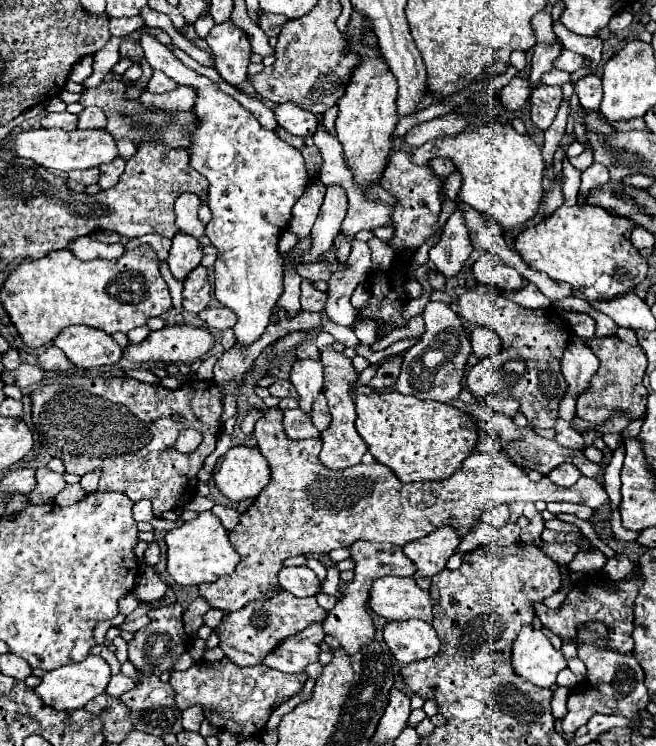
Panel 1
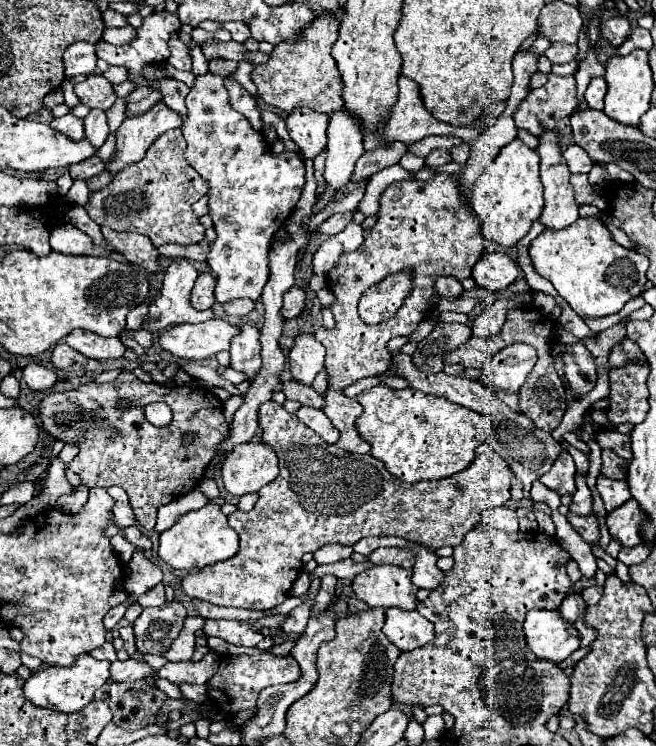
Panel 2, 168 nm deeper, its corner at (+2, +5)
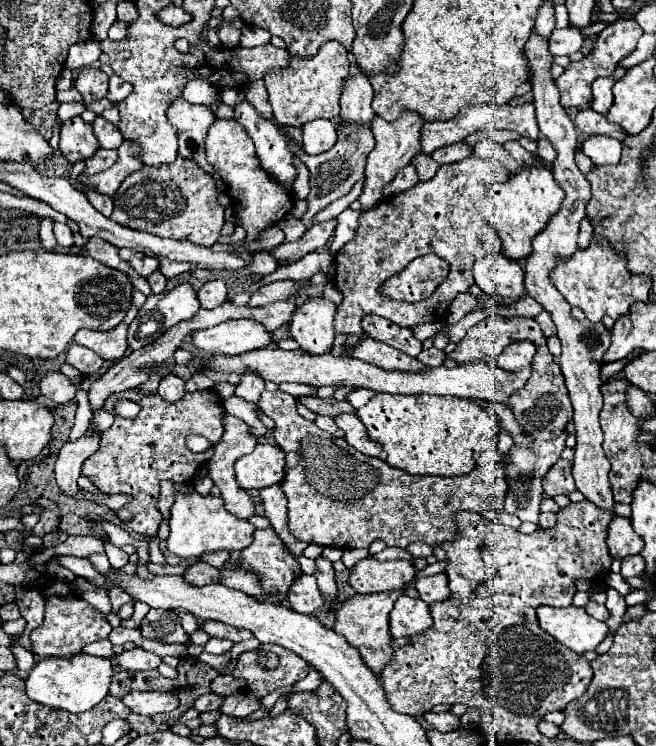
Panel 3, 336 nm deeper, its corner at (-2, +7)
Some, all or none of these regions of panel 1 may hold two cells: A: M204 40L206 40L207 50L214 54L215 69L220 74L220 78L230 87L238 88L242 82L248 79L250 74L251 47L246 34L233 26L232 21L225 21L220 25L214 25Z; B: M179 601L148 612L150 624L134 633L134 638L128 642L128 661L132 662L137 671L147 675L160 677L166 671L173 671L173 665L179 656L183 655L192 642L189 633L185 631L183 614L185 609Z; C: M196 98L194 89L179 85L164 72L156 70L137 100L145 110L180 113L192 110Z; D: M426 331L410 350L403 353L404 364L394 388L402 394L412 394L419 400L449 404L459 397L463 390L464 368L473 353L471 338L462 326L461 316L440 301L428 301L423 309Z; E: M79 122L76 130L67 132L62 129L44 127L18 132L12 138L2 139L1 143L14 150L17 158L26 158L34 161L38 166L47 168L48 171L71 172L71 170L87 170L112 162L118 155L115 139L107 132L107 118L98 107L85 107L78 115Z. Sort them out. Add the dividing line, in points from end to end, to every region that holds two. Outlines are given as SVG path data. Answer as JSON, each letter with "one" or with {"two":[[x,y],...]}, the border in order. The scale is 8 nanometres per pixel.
{"A":"one","B":"one","C":{"two":[[178,84],[169,91],[159,93],[145,90]]},"D":"one","E":{"two":[[77,129],[91,129],[104,129]]}}

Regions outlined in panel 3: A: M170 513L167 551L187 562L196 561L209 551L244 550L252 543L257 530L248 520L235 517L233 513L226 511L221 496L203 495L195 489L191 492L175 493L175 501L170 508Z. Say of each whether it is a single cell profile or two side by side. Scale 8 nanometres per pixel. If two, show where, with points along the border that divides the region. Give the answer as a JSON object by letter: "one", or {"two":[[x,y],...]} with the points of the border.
{"A":"one"}

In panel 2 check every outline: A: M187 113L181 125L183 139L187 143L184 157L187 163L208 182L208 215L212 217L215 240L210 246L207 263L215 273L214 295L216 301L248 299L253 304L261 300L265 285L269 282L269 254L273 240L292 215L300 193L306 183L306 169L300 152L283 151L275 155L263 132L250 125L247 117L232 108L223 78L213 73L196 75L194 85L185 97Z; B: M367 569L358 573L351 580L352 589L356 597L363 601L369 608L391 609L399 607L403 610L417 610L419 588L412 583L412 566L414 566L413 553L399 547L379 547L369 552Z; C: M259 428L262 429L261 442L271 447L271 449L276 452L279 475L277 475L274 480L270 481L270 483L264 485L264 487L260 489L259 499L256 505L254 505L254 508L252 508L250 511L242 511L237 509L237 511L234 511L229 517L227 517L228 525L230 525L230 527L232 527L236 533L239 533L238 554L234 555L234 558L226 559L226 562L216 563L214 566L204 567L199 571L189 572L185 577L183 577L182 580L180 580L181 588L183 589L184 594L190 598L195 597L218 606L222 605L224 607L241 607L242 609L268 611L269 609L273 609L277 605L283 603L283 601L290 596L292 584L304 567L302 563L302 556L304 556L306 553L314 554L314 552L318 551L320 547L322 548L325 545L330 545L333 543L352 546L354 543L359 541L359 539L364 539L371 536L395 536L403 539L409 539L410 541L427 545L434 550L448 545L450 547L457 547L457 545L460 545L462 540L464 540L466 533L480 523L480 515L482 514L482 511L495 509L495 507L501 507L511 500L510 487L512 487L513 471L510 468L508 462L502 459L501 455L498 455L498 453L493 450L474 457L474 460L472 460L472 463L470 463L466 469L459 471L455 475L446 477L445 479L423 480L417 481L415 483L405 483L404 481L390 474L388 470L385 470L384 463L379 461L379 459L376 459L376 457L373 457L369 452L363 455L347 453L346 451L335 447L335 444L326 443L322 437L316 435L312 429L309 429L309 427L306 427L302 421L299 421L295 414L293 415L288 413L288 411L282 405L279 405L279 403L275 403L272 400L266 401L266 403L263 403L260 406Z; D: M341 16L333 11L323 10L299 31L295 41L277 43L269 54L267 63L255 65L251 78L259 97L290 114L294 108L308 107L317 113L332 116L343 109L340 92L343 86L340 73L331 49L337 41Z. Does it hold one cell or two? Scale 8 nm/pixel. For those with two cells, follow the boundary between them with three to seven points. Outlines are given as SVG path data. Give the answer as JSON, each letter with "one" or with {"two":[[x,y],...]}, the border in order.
{"A":"one","B":{"two":[[368,565],[394,564],[410,569]]},"C":"one","D":"one"}

